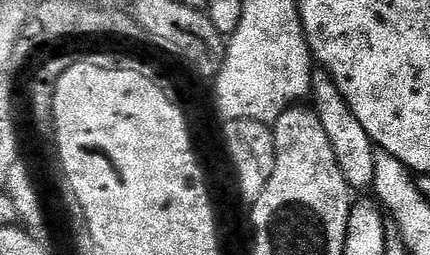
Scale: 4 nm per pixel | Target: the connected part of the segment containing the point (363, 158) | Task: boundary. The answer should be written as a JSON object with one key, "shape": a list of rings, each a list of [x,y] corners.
{"shape":[[[316,69],[312,72],[312,90],[310,99],[311,102],[312,100],[316,102],[316,104],[314,104],[314,110],[318,117],[318,121],[322,123],[322,128],[326,131],[326,135],[333,145],[335,157],[337,158],[339,178],[345,179],[352,191],[362,191],[358,193],[367,192],[364,190],[366,190],[367,187],[369,190],[376,182],[377,152],[374,150],[372,138],[366,133],[366,129],[362,129],[362,121],[358,121],[358,117],[354,117],[350,105],[342,97],[338,85],[334,85],[334,81],[329,77],[328,72],[323,69]]]}

